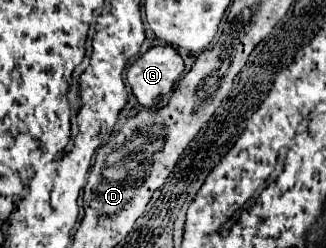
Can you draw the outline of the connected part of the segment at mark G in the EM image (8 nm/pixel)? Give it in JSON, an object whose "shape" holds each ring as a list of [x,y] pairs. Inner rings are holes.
{"shape":[[[155,45],[127,71],[127,83],[145,109],[155,107],[183,73],[183,59],[171,45]]]}

